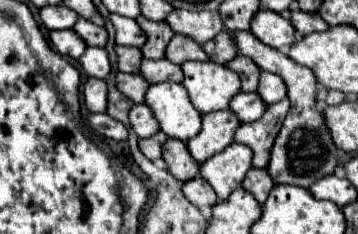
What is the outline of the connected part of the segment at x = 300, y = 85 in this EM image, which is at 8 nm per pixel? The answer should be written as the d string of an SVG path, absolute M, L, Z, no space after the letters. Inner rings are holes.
M231 32L237 54L251 58L259 70L271 72L283 78L287 86L287 98L291 100L289 114L283 122L281 132L277 134L277 140L271 150L271 160L267 166L267 172L271 174L275 184L293 184L293 186L303 186L309 188L315 180L333 174L337 166L337 146L333 146L333 140L329 138L327 126L323 122L321 110L315 108L315 92L317 92L317 82L313 78L313 72L297 62L293 62L289 56L285 56L279 50L273 50L253 38L251 32Z

